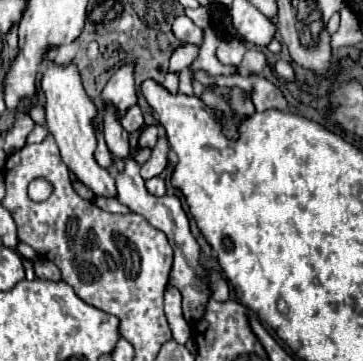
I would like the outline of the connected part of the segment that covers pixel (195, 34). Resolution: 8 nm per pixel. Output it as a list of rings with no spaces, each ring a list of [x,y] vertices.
[[[187,16],[175,18],[175,22],[173,22],[173,34],[175,34],[175,38],[179,38],[181,42],[201,44],[201,40],[203,40],[203,30],[197,28]]]

